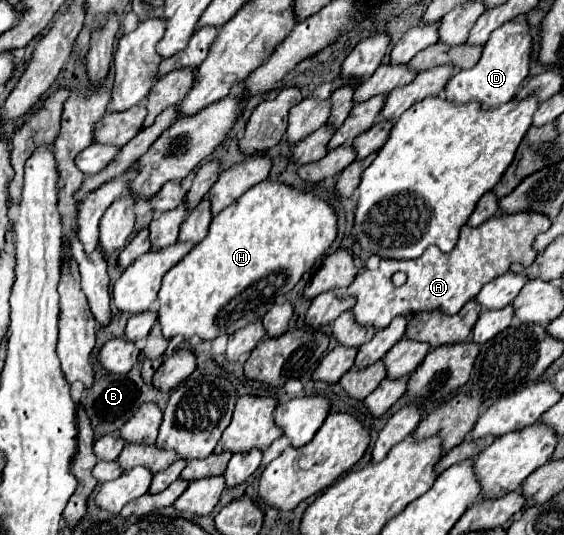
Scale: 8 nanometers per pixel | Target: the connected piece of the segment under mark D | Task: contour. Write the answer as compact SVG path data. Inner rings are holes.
M526 16L512 18L510 22L502 24L498 30L492 32L476 66L468 68L468 70L458 70L458 74L454 74L448 80L448 84L444 88L444 96L454 102L468 102L468 100L482 102L484 108L504 104L516 96L516 92L520 90L520 84L528 76L530 56L532 56L530 24L528 24Z

